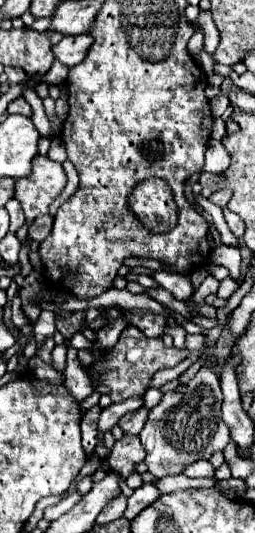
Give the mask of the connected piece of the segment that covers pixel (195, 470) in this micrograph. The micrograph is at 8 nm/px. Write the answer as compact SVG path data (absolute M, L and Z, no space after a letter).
M203 460L203 462L195 462L195 464L187 466L187 470L183 470L183 474L189 478L213 478L215 468L209 460Z

